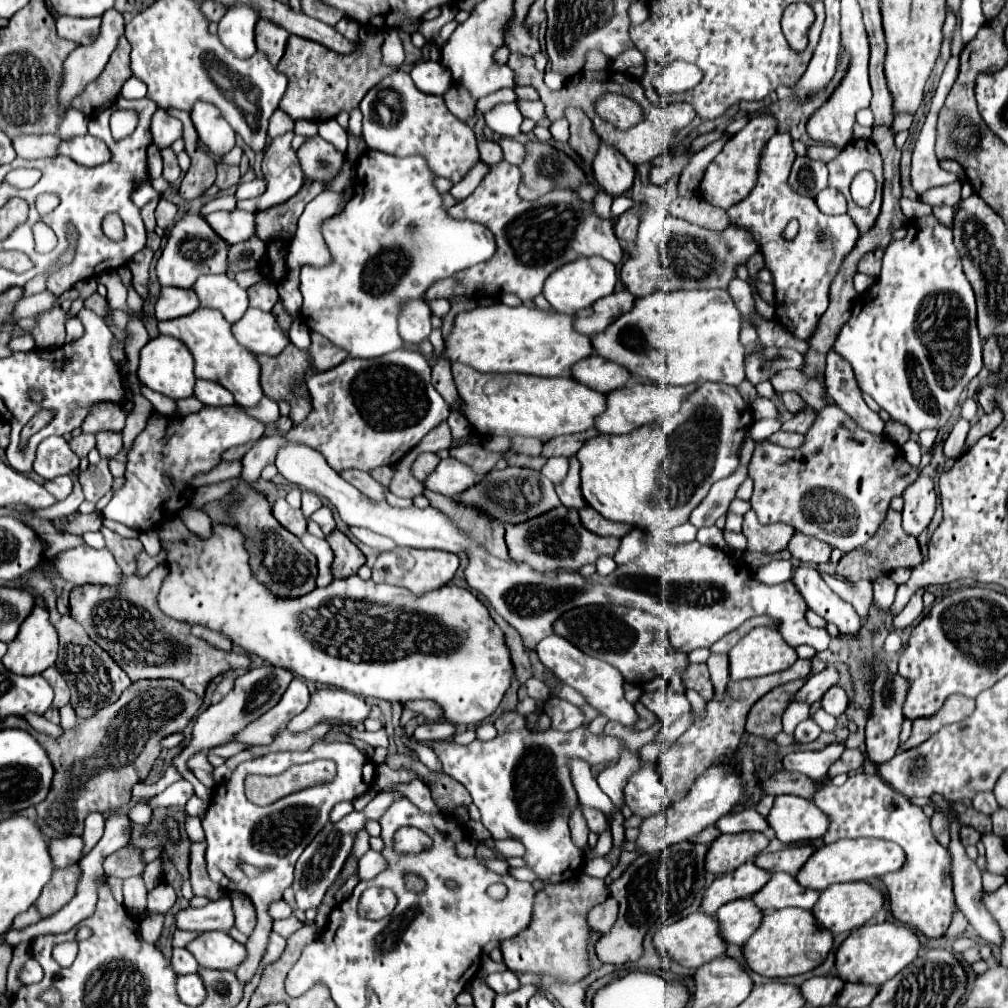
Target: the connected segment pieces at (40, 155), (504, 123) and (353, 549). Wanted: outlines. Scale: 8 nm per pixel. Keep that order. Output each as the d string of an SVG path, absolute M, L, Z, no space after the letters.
M26 135L12 139L12 145L22 159L44 159L56 157L60 137L58 135Z
M516 101L498 103L496 107L492 107L490 111L484 113L484 121L494 133L498 133L502 137L516 137L520 133L522 113L520 113Z
M332 531L326 541L330 543L336 559L332 563L332 571L334 571L334 577L342 579L342 577L350 577L354 575L364 563L366 563L366 557L362 555L362 551L342 533L342 531Z

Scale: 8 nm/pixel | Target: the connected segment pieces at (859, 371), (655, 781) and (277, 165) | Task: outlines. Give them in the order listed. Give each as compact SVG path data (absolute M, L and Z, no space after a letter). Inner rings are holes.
M934 215L918 217L908 223L908 235L902 241L892 241L884 251L882 273L876 283L856 297L852 319L842 327L834 349L854 367L860 389L886 409L892 419L908 425L912 433L946 425L960 401L960 393L982 369L976 297L962 271L950 227L942 225Z
M642 763L640 771L630 777L624 787L624 799L632 813L640 813L644 817L652 817L662 811L664 787L654 763Z
M288 131L272 139L262 159L262 173L268 183L266 193L256 199L238 201L238 209L256 213L262 209L270 209L274 205L282 205L290 197L294 197L294 193L298 193L298 189L302 187L304 175L302 175L296 151L290 147L292 137L294 133Z

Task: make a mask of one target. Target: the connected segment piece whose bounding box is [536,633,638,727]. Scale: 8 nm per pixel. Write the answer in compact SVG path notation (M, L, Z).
M548 635L544 637L538 645L536 645L536 653L540 657L540 663L554 673L554 677L558 677L562 683L570 685L572 689L576 689L590 707L594 707L600 715L604 715L608 721L618 721L624 727L630 727L636 723L638 715L634 711L634 705L628 703L624 699L624 679L618 673L618 669L614 669L612 665L598 661L596 657L590 657L582 651L578 651L574 645L570 645L566 639L558 637L558 635Z

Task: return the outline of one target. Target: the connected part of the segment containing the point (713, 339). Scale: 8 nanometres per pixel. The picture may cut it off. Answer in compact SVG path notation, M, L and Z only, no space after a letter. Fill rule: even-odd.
M656 291L636 299L630 313L592 337L592 345L596 355L658 385L702 385L704 381L740 385L746 349L738 333L740 313L726 291Z

